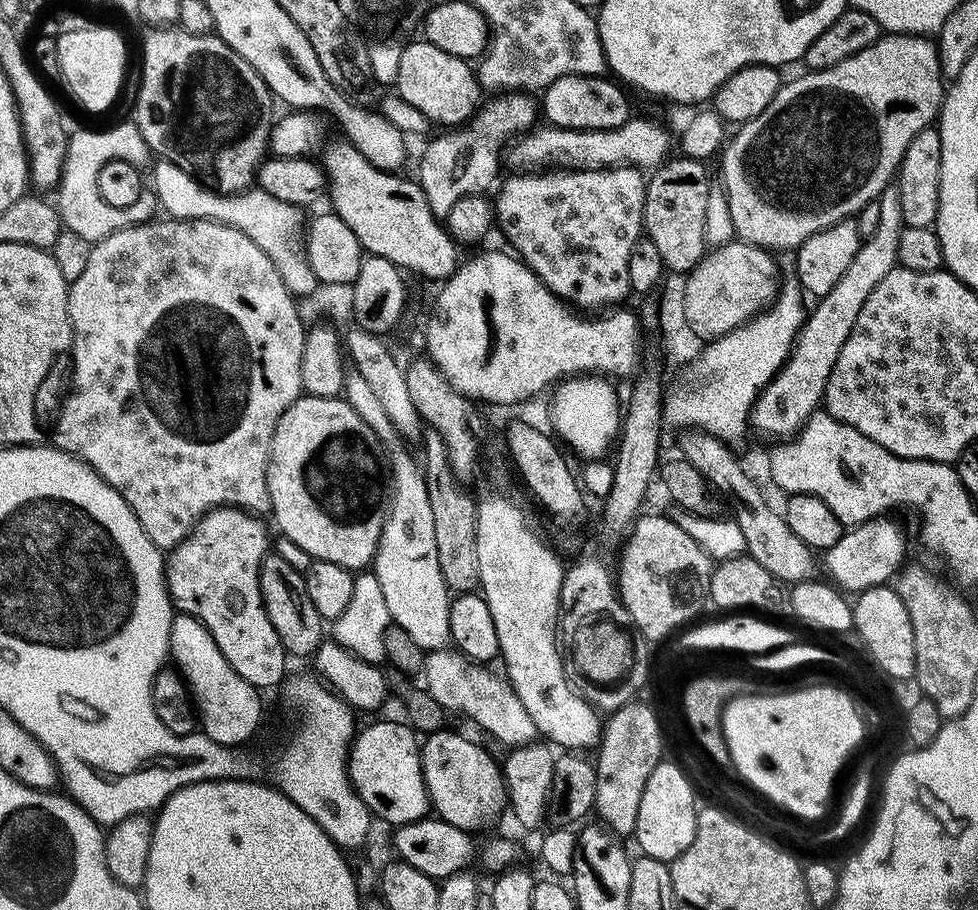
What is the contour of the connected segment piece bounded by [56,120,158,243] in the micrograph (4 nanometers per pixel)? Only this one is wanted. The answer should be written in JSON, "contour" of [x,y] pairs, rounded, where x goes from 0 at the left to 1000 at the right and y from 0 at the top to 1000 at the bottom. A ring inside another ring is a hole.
{"contour":[[[131,132],[104,145],[94,143],[74,145],[69,153],[63,192],[57,207],[59,210],[57,227],[62,247],[71,255],[83,258],[88,265],[98,267],[123,251],[152,245],[161,236],[158,233],[162,233],[161,219],[154,210],[144,210],[137,226],[122,229],[112,226],[112,222],[104,219],[99,198],[100,190],[108,178],[127,176],[145,187],[149,185],[150,179],[150,182],[154,179],[153,175],[155,176],[155,168],[149,160],[138,133]]]}

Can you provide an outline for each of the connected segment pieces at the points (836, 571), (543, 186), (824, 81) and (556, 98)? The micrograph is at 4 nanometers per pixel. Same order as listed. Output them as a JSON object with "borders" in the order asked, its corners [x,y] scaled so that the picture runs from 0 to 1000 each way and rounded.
{"borders":[[[[897,569],[874,577],[870,582],[864,584],[862,591],[853,601],[842,608],[840,624],[847,627],[846,636],[860,651],[878,653],[887,646],[907,643],[921,627],[920,619],[928,607],[928,593],[924,590],[923,582],[908,570]]],[[[587,185],[584,187],[549,187],[535,191],[524,191],[515,203],[512,201],[511,216],[505,220],[505,242],[515,254],[520,266],[524,267],[522,276],[535,286],[545,301],[569,324],[572,330],[586,340],[597,345],[613,345],[619,341],[629,340],[646,321],[644,310],[643,287],[645,275],[654,264],[658,255],[658,223],[661,222],[661,193],[653,185]]],[[[907,36],[895,45],[891,51],[882,53],[867,65],[854,70],[853,74],[843,75],[840,78],[825,78],[820,84],[804,91],[798,96],[791,111],[787,112],[783,121],[758,137],[754,145],[743,155],[737,166],[736,176],[736,203],[746,226],[747,243],[751,244],[753,259],[764,268],[775,269],[778,273],[794,275],[793,273],[807,273],[812,275],[818,270],[824,262],[839,255],[840,252],[851,251],[862,242],[872,238],[884,227],[899,219],[901,212],[911,203],[915,197],[921,174],[926,167],[926,160],[935,149],[952,140],[961,124],[964,108],[967,103],[966,93],[963,95],[963,80],[961,77],[961,63],[958,49],[950,41],[930,40],[924,36]]],[[[576,84],[555,98],[554,127],[570,141],[590,141],[593,145],[628,143],[644,131],[637,100],[639,98],[633,91],[618,84]]]]}

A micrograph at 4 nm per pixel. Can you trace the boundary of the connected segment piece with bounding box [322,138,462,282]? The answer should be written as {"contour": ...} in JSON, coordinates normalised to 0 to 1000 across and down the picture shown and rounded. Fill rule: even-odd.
{"contour":[[[355,152],[349,153],[349,158],[332,157],[330,165],[329,184],[334,214],[339,214],[338,232],[362,253],[375,280],[395,284],[414,300],[426,299],[447,310],[457,308],[466,298],[472,286],[471,274],[440,231],[434,210],[424,197],[416,198],[413,191],[382,182]]]}

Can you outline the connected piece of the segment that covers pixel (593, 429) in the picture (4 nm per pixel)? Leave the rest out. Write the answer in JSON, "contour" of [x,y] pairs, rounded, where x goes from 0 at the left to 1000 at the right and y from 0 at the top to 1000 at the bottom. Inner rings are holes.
{"contour":[[[594,411],[581,416],[567,427],[569,436],[564,440],[564,466],[569,469],[567,478],[578,484],[587,496],[601,508],[609,508],[622,497],[622,491],[631,487],[635,478],[636,440],[630,436],[630,426],[625,416],[615,415],[608,411]]]}

